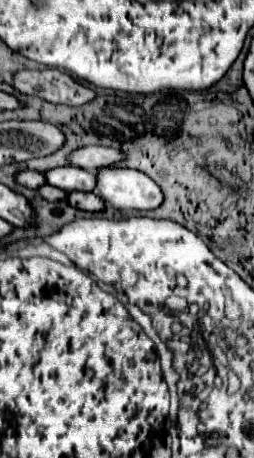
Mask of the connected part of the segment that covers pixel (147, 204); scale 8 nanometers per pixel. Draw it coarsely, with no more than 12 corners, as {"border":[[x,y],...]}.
{"border":[[100,168],[96,192],[118,210],[154,210],[160,186],[138,170]]}

